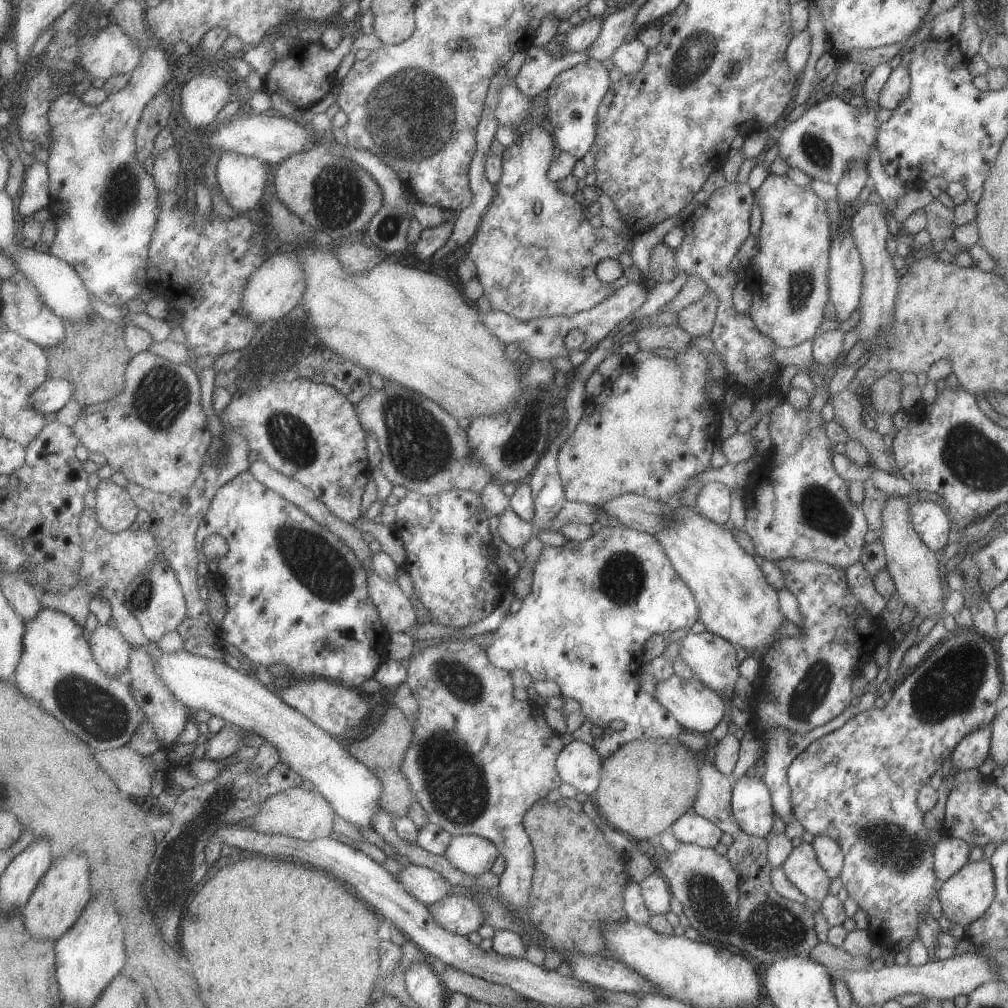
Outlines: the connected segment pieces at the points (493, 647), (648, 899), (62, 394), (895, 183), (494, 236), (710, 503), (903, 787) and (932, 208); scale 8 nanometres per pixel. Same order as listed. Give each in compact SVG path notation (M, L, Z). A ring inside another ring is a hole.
M602 527L598 531L593 532L587 540L582 542L568 541L561 547L553 548L553 546L545 546L539 562L535 568L535 576L531 594L522 602L522 607L516 614L507 614L500 622L498 628L492 632L491 644L485 647L491 662L498 668L506 669L512 673L516 669L527 670L531 674L534 681L553 680L561 686L563 692L562 697L574 699L579 702L580 712L585 720L583 724L575 730L572 735L574 741L581 741L589 744L595 751L598 752L599 758L605 760L610 758L612 753L615 753L619 746L624 743L635 740L646 740L651 738L676 738L681 733L682 727L675 722L667 710L659 705L657 700L654 700L649 694L641 692L637 678L639 676L639 665L642 655L642 646L647 642L653 634L665 635L667 630L670 632L678 629L690 630L691 626L698 620L699 610L697 602L693 599L693 594L689 588L681 581L681 578L673 570L671 562L667 560L667 556L663 554L663 548L659 546L659 542L653 536L638 532L627 527Z
M652 873L638 883L641 898L650 914L665 915L670 912L672 896L666 880Z
M59 378L48 379L39 390L31 396L31 406L43 414L59 413L75 396L75 384Z
M873 146L873 148L871 148L871 152L869 152L866 168L870 181L869 186L874 189L879 196L879 199L881 199L883 204L885 204L887 212L893 208L893 204L897 202L897 198L901 198L907 190L912 190L915 188L912 184L903 186L897 178L885 174L880 164L876 146Z
M516 80L505 82L499 92L497 120L521 133L517 144L502 154L504 174L495 199L483 216L474 244L465 252L477 264L478 278L492 310L505 310L527 322L541 316L571 317L594 309L617 292L612 283L603 284L595 276L597 262L603 258L616 259L634 233L628 229L630 236L625 236L621 230L605 226L593 230L589 226L586 208L549 178L551 162L557 158L557 144L546 121L533 128L527 124L535 108L533 100L521 92ZM567 208L573 208L571 214L575 218L569 216Z
M719 482L706 483L700 490L696 501L699 514L716 524L726 526L730 510L730 488Z
M975 628L956 629L951 638L939 642L926 658L917 666L917 670L913 669L908 672L905 679L899 679L894 689L891 689L891 699L885 704L884 708L868 709L864 712L855 714L853 718L849 718L847 722L829 732L817 740L813 740L802 752L795 756L795 759L787 768L787 784L790 790L791 814L794 819L809 832L813 837L827 836L831 840L835 840L841 853L843 854L842 870L839 874L842 888L847 891L856 903L858 908L863 910L868 919L868 927L866 931L871 938L872 943L882 946L888 952L896 954L898 952L907 952L907 944L911 940L918 938L917 924L921 922L921 916L925 916L929 912L929 904L938 892L938 880L933 874L933 846L929 842L929 830L923 824L923 815L921 810L917 808L915 800L917 800L917 792L924 785L928 785L928 780L941 768L943 760L952 754L955 749L955 744L959 742L959 738L967 736L971 730L979 728L979 726L987 726L991 724L991 720L997 714L995 700L1001 694L1002 683L1000 673L998 672L998 652L995 648L995 643L989 641L985 636L981 636Z
M934 199L923 206L925 214L925 230L931 238L932 244L945 241L952 237L955 231L954 213L938 200Z

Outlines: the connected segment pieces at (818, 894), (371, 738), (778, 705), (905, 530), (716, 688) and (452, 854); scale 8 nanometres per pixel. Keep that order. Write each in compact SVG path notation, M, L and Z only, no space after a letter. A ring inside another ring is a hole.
M801 842L799 846L791 848L781 870L788 882L791 882L806 899L823 901L828 896L827 889L831 880L825 876L810 844Z
M390 705L381 716L381 722L375 726L375 730L365 739L349 746L350 754L363 762L383 782L381 808L385 813L391 813L393 816L409 817L411 806L417 802L402 767L405 754L413 742L413 734L414 723L398 707Z
M781 558L776 565L783 576L783 588L787 589L797 602L801 635L779 639L760 656L765 682L765 692L761 694L761 700L765 702L757 710L753 710L753 714L757 716L763 730L779 726L788 732L804 734L830 722L849 707L849 702L854 698L850 690L853 678L860 675L863 666L872 660L874 649L881 642L889 642L890 634L885 632L882 620L870 615L865 606L853 597L846 584L845 570L824 562L795 558Z
M887 494L881 510L881 536L878 537L885 551L885 566L894 583L897 598L905 607L915 608L915 615L923 617L929 626L944 614L943 584L939 578L939 564L934 553L921 542L909 522L909 504L904 495Z
M689 631L687 636L678 641L676 655L693 670L695 679L705 684L715 694L719 694L719 697L723 700L727 700L727 704L732 705L730 698L735 690L735 680L737 680L737 676L740 676L738 674L739 662L737 662L737 656L735 656L735 646L708 631L701 633Z
M453 835L449 849L444 855L454 867L470 876L490 872L500 856L495 842L478 835Z

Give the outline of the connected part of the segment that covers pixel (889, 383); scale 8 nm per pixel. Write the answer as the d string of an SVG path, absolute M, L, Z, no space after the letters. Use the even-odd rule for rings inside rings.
M887 370L881 378L877 378L869 386L869 400L871 407L878 413L895 415L900 409L900 391L902 388L899 373Z

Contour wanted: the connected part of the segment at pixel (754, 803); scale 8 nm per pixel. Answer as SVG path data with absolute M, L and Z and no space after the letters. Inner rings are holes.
M744 775L732 783L731 812L742 832L765 837L771 831L773 810L769 790L761 779Z

